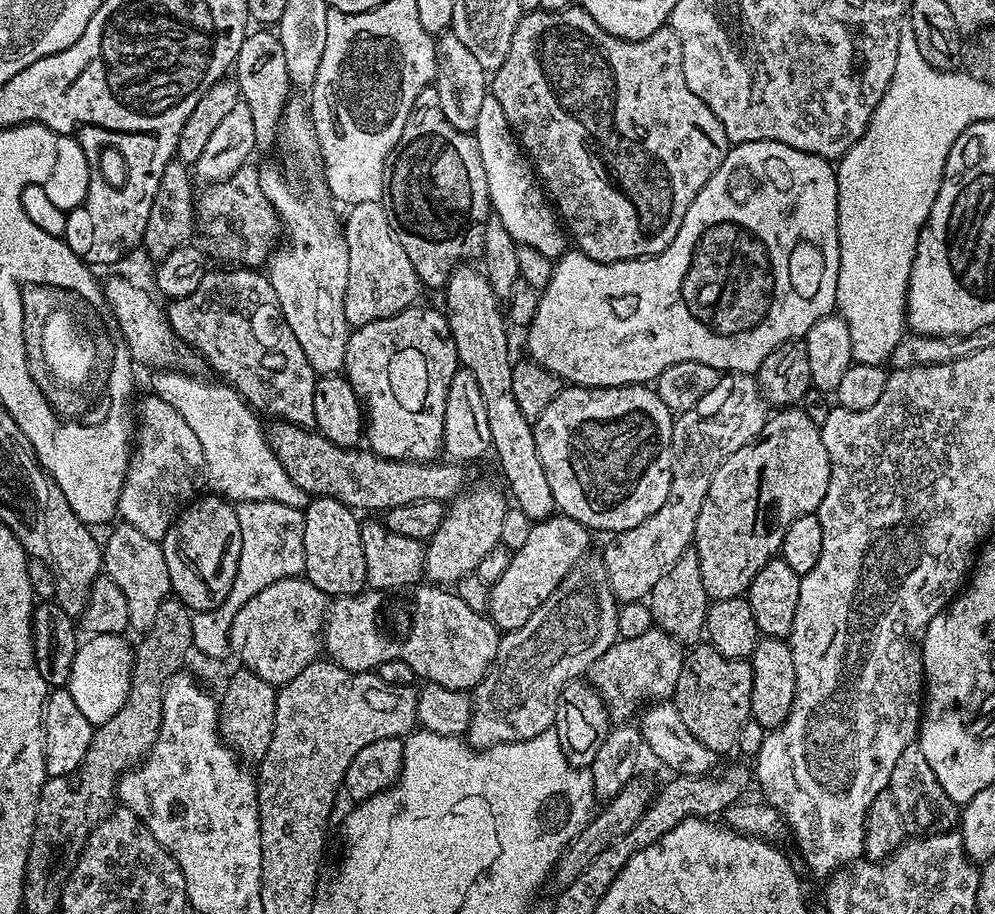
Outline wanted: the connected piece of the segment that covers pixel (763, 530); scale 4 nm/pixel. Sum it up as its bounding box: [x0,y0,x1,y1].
[694,406,830,601]

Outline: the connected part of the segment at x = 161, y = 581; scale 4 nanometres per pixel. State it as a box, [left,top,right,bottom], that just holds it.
[102,522,172,634]

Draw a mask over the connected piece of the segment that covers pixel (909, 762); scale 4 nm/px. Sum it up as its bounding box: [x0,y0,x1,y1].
[889,743,958,837]

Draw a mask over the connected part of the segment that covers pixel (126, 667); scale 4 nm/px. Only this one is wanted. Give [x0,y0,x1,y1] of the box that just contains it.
[69,635,135,726]

